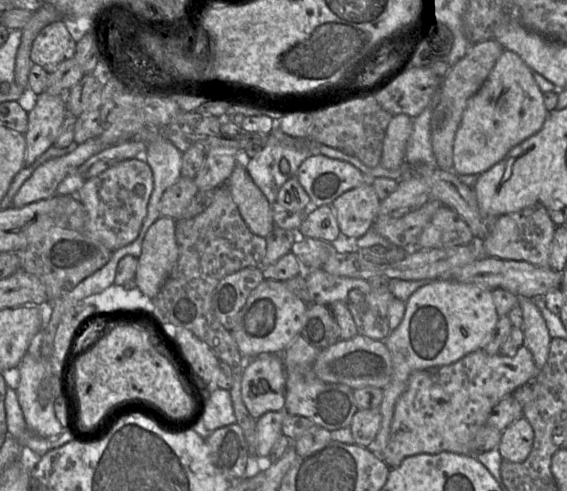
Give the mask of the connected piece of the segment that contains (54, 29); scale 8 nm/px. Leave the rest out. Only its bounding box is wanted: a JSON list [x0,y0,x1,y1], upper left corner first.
[31,19,76,74]

